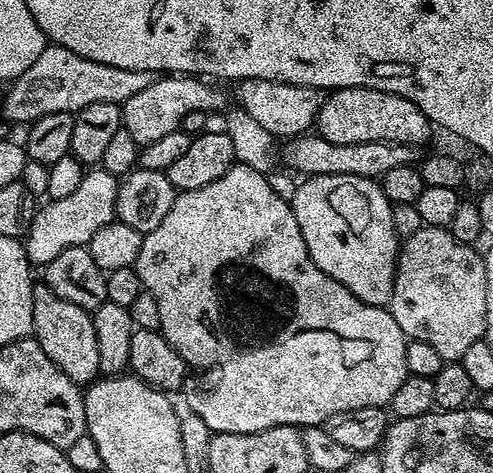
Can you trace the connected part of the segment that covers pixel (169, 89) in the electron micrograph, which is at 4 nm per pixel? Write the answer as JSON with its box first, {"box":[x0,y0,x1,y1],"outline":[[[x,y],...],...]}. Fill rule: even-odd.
{"box":[122,74,227,145],"outline":[[[166,74],[145,87],[140,94],[124,101],[122,109],[122,127],[136,138],[138,145],[156,142],[156,138],[164,138],[164,134],[179,131],[184,118],[193,112],[221,113],[227,107],[226,96],[218,88],[209,88],[205,79],[189,74]]]}

